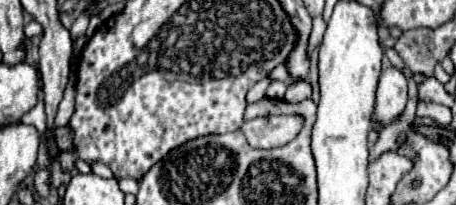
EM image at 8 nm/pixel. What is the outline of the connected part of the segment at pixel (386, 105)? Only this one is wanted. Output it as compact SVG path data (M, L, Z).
M388 65L378 83L376 91L376 117L380 119L378 127L390 123L396 115L400 115L408 101L408 77L394 65Z

